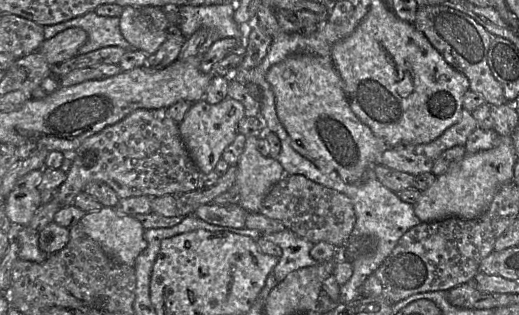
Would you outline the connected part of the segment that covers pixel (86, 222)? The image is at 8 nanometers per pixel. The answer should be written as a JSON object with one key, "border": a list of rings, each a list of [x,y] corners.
{"border":[[[112,207],[85,213],[79,223],[110,257],[129,266],[134,267],[136,258],[147,247],[142,224]]]}

